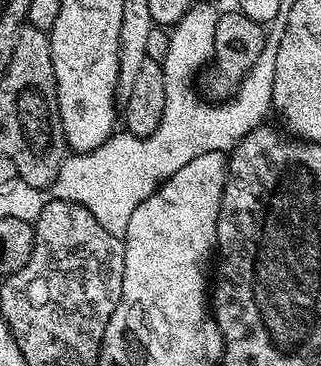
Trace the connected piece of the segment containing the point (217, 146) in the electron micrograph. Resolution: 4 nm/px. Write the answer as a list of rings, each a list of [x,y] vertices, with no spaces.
[[[168,35],[166,39],[166,53],[162,55],[162,66],[164,68],[164,80],[166,81],[166,105],[162,113],[162,121],[149,135],[143,137],[127,133],[113,134],[96,151],[87,153],[76,153],[76,163],[72,163],[72,191],[80,199],[79,202],[87,207],[88,212],[101,223],[110,233],[123,236],[128,227],[130,217],[142,201],[146,201],[153,195],[156,188],[164,180],[169,179],[182,165],[194,161],[202,153],[211,151],[223,151],[231,149],[239,143],[246,133],[250,133],[255,127],[261,126],[264,119],[273,110],[272,90],[274,89],[274,69],[278,61],[278,42],[265,42],[258,61],[248,70],[244,80],[234,92],[234,97],[229,98],[221,107],[211,107],[208,103],[196,103],[196,93],[192,89],[192,35],[188,35],[188,43],[180,43],[176,47],[176,39]]]

